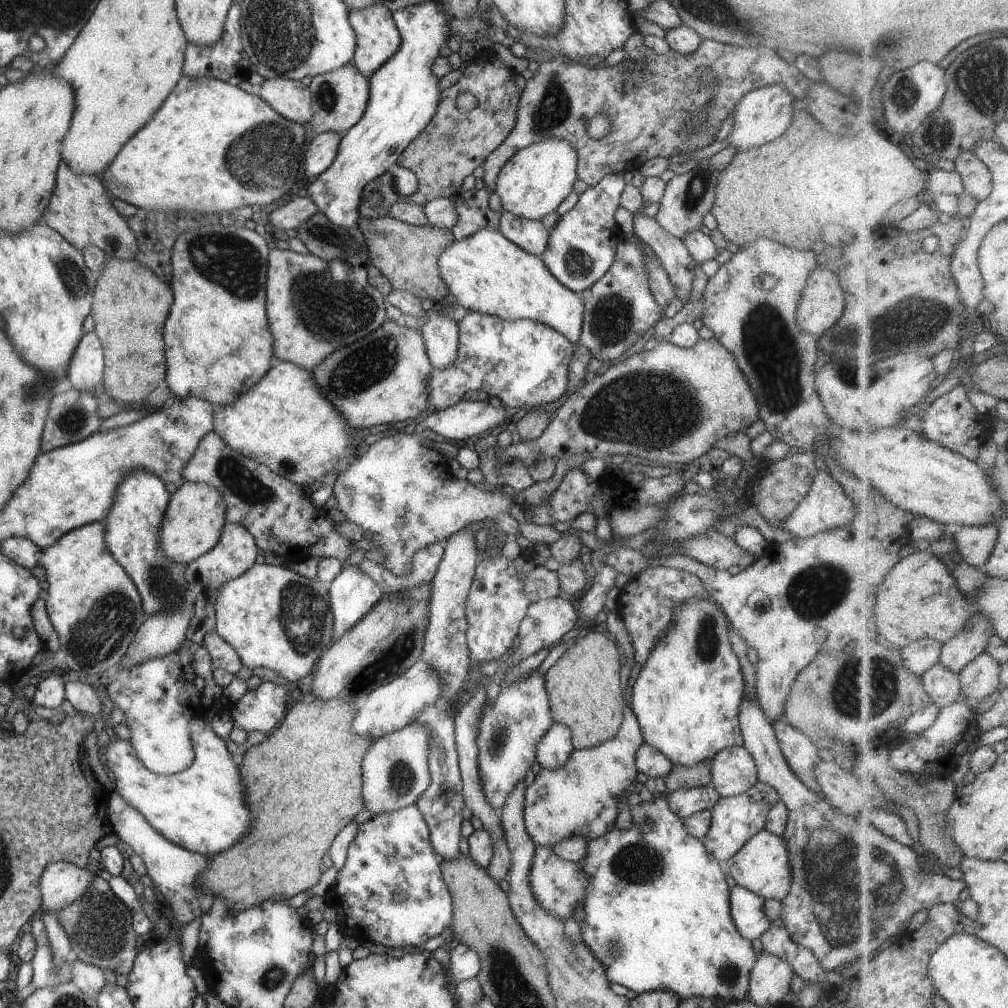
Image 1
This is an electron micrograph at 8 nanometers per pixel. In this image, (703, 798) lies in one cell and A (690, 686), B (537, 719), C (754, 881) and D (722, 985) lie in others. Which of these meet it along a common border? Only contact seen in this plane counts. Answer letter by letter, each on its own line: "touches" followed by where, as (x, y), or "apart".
A: apart
B: apart
C: apart
D: touches (670, 809)

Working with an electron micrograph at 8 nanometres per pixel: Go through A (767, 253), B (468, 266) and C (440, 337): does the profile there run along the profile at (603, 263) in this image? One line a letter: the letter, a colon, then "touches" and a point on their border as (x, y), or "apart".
A: apart
B: touches (555, 277)
C: apart

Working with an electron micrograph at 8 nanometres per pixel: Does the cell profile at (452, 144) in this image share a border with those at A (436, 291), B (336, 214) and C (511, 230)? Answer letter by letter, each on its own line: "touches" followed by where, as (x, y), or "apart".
A: touches (372, 218)
B: touches (420, 129)
C: apart

